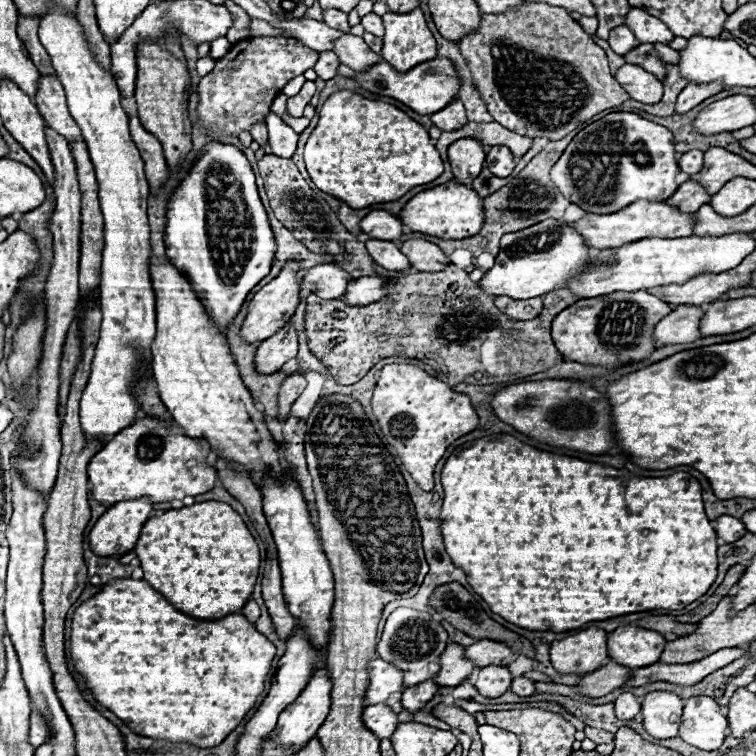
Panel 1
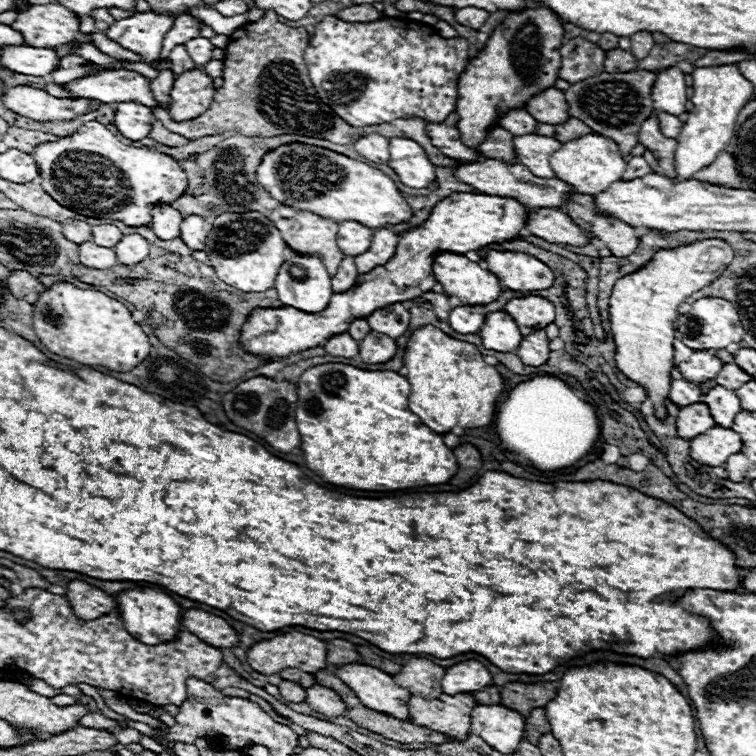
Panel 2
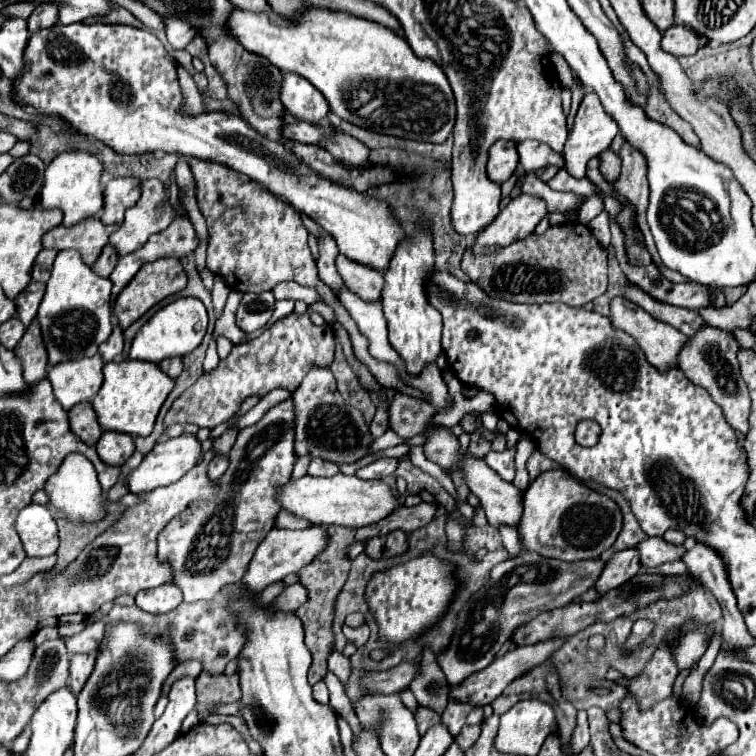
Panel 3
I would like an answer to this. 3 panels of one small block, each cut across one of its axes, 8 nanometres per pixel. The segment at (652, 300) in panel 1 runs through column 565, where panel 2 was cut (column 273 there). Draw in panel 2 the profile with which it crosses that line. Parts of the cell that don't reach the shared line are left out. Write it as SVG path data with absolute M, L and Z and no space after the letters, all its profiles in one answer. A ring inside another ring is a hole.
M452 194L440 200L432 210L430 218L414 230L400 234L398 250L394 258L366 274L360 274L356 286L344 294L334 294L324 312L308 314L290 306L284 308L258 308L252 312L250 320L242 328L242 346L252 354L262 354L270 358L284 358L292 352L302 352L314 346L322 346L324 340L336 334L348 332L356 318L368 318L370 312L386 308L386 304L406 302L422 296L434 286L432 262L436 252L466 254L470 250L480 250L488 244L502 244L516 240L518 232L526 228L528 208L518 204L518 200L506 200L500 196L478 196L478 194Z

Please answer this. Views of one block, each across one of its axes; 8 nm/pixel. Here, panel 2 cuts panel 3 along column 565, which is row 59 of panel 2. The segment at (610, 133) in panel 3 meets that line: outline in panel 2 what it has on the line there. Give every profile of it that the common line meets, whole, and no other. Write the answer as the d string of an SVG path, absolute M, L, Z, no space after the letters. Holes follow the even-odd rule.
M154 10L136 12L130 18L116 20L106 34L124 48L138 52L148 62L158 62L162 68L170 68L170 60L160 60L160 48L164 34L172 28L176 18L170 14L156 14Z

